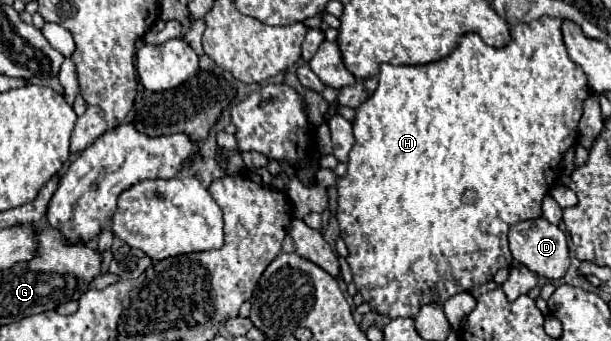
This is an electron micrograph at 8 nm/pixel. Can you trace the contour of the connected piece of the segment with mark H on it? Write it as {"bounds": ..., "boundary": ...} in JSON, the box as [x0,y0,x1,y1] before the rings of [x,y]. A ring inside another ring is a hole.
{"bounds":[337,17,590,319],"boundary":[[[541,17],[529,23],[517,23],[511,27],[513,41],[501,49],[489,47],[483,39],[475,33],[469,33],[459,39],[455,51],[441,59],[427,65],[387,65],[383,63],[379,69],[379,85],[375,93],[355,109],[353,131],[355,131],[355,145],[349,153],[347,173],[337,179],[337,223],[341,229],[341,239],[345,241],[349,255],[345,261],[351,267],[353,283],[357,291],[363,295],[363,301],[371,307],[371,311],[385,315],[389,319],[397,317],[411,317],[415,319],[423,305],[439,305],[463,291],[471,291],[493,279],[493,275],[509,267],[513,263],[509,245],[507,245],[507,231],[513,223],[525,219],[541,217],[541,201],[549,193],[551,185],[557,181],[559,163],[563,153],[577,143],[579,136],[579,119],[583,115],[583,101],[590,94],[590,88],[585,81],[583,69],[573,63],[567,55],[563,35],[561,35],[561,19],[557,17]]]}

